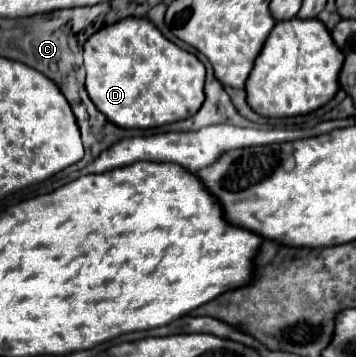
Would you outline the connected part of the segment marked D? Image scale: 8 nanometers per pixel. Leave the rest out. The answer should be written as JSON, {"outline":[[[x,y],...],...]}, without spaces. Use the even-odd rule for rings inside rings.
{"outline":[[[126,18],[92,34],[84,44],[86,90],[94,106],[120,128],[156,128],[190,118],[204,102],[204,64],[166,40],[148,18]]]}

